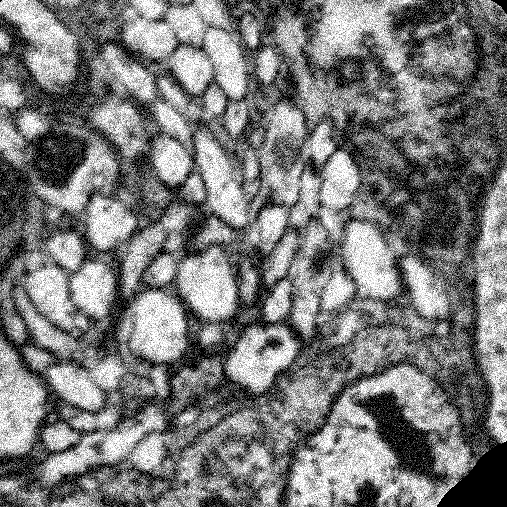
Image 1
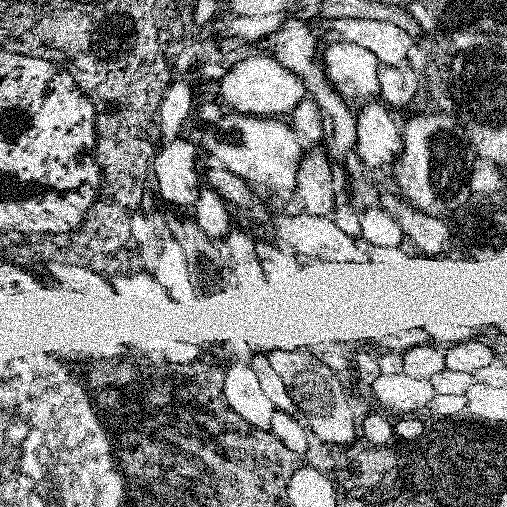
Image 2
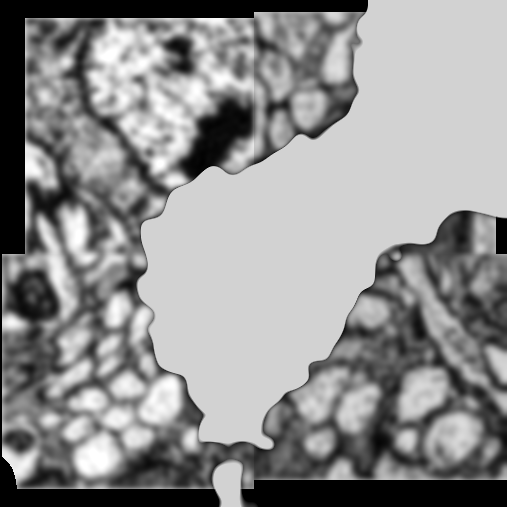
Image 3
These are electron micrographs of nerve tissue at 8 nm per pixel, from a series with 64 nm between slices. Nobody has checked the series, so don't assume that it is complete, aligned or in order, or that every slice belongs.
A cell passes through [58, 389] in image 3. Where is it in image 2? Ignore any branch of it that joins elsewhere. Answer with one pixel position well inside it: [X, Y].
[439, 328]

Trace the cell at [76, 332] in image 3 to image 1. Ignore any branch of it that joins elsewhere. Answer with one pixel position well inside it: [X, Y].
[117, 117]

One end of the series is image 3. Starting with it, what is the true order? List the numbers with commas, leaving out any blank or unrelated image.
3, 1, 2

